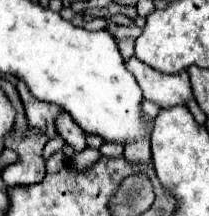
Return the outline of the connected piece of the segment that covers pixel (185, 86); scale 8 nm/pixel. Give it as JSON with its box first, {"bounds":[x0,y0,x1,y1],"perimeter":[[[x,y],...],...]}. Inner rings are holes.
{"bounds":[125,55,191,107],"perimeter":[[[135,55],[125,61],[127,69],[135,75],[143,97],[157,103],[159,107],[173,107],[173,105],[185,105],[187,99],[191,97],[191,83],[189,75],[183,73],[173,73],[165,75],[155,71],[153,67],[145,65],[139,61]]]}

